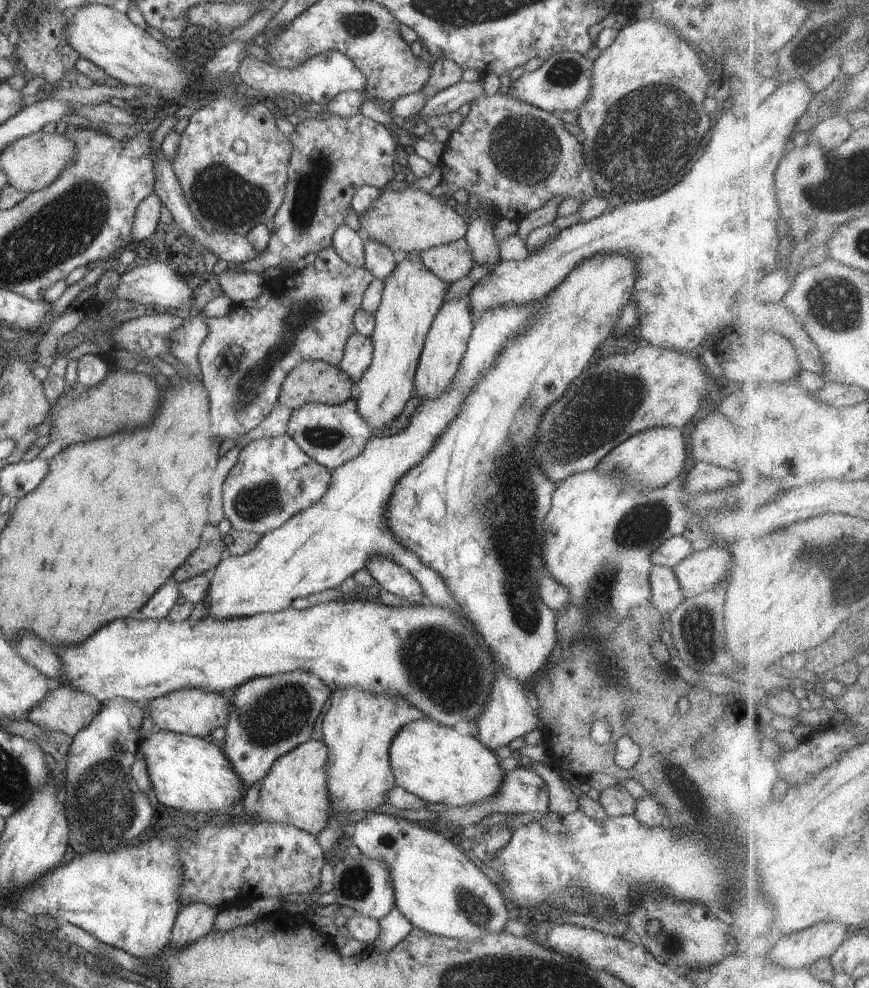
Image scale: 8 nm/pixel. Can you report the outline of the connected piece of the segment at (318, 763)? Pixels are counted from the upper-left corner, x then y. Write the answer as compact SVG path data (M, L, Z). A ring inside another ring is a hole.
M307 740L283 754L263 778L257 805L257 819L292 825L310 834L320 834L330 820L332 800L326 776L328 748L322 741Z

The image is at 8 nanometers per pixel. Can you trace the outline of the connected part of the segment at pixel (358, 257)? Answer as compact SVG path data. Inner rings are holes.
M346 224L334 232L331 245L346 264L354 268L365 266L364 238Z

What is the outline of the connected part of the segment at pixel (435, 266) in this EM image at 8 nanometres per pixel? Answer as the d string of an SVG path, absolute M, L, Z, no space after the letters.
M465 238L434 246L417 254L417 257L432 274L436 274L440 280L449 283L468 276L475 265L474 256Z

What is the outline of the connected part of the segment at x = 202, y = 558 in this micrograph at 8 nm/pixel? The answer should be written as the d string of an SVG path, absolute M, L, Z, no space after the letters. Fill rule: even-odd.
M209 523L202 531L198 548L172 574L174 580L179 583L192 577L200 576L205 572L212 572L220 564L220 558L222 558L222 552L225 549L223 535L217 526Z

